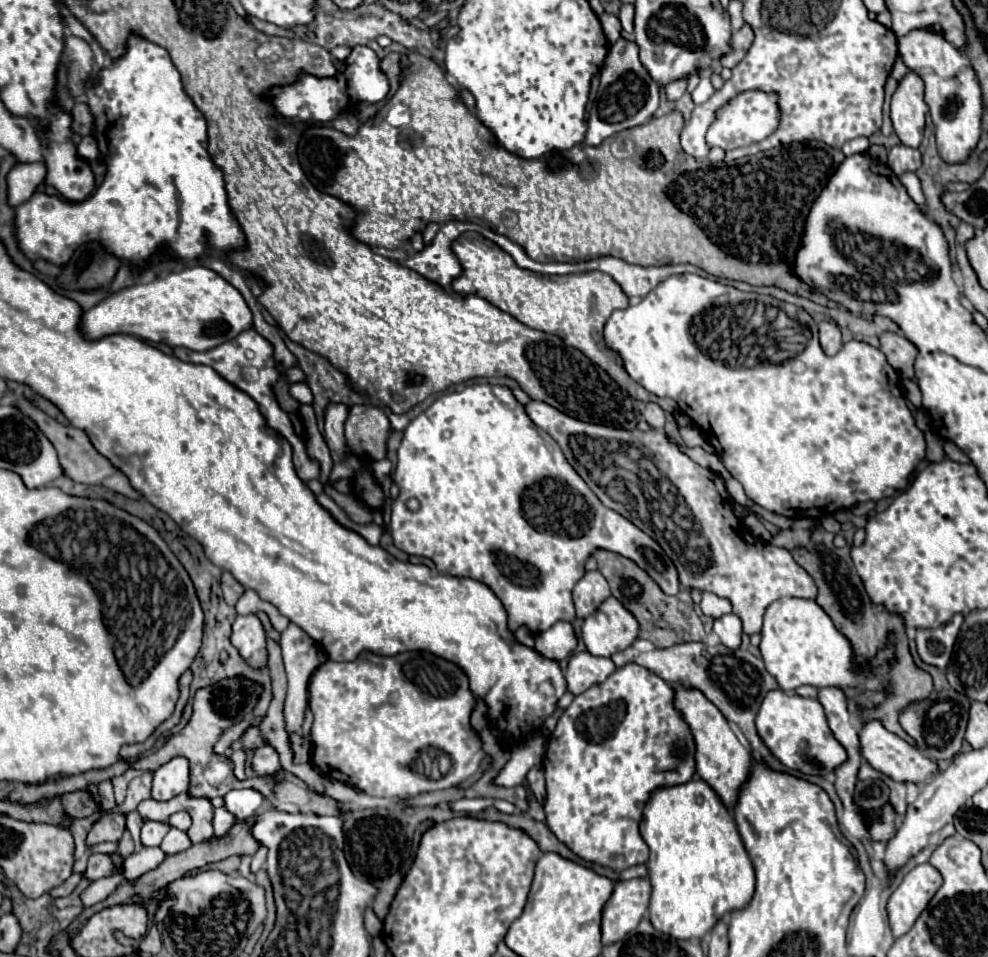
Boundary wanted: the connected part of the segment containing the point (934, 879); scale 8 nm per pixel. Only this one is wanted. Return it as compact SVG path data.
M919 864L905 874L903 882L887 900L887 914L893 938L899 938L911 930L911 926L941 884L943 878L931 864Z

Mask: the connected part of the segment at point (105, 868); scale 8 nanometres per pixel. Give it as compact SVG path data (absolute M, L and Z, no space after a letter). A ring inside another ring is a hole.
M92 854L89 857L88 865L83 875L89 880L94 881L94 878L103 878L103 876L109 876L113 874L115 870L119 870L113 860L107 856L107 854Z

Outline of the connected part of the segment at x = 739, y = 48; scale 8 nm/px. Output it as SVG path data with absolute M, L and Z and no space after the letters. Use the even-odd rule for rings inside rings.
M745 24L743 28L735 30L733 36L731 36L731 42L729 42L729 52L723 54L723 58L721 58L721 66L733 68L745 56L745 52L751 46L751 42L753 42L753 30L751 30L751 26Z

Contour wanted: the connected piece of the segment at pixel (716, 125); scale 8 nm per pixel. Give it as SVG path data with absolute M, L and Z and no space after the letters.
M747 90L743 94L737 94L731 98L731 102L725 102L717 112L715 112L715 122L707 130L707 146L719 146L725 150L741 148L753 142L759 142L773 134L779 126L779 96L777 94L767 94L763 90Z

